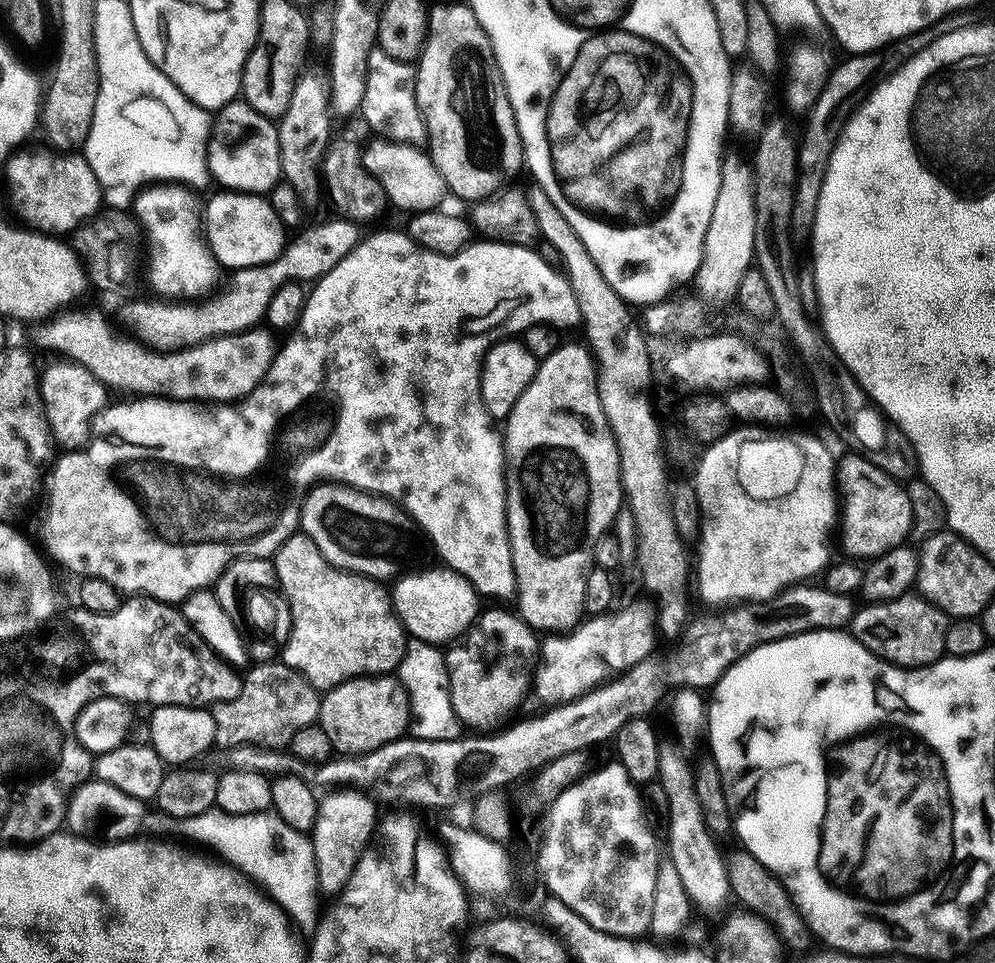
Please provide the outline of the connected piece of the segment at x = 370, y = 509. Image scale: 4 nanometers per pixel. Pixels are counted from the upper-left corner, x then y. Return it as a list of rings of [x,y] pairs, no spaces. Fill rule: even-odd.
[[[320,482],[308,489],[300,506],[299,531],[309,536],[326,559],[336,568],[362,576],[385,578],[392,572],[392,560],[388,556],[400,556],[412,548],[414,521],[400,506],[382,496],[351,488],[339,482]]]

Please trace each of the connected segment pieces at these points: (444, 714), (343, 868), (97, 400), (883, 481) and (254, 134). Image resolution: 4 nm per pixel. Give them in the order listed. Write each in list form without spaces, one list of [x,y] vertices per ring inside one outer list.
[[[411,637],[404,647],[404,656],[396,671],[397,679],[407,690],[411,702],[412,719],[409,735],[418,739],[455,740],[462,732],[462,725],[455,718],[449,692],[449,670],[445,666],[439,647]]]
[[[332,790],[319,797],[318,818],[310,833],[316,859],[316,883],[319,891],[339,894],[348,885],[352,871],[365,855],[368,839],[376,828],[377,801],[367,791]]]
[[[60,358],[57,364],[39,373],[38,391],[51,439],[55,443],[57,440],[64,450],[83,449],[92,435],[92,420],[106,406],[106,389],[102,381],[71,359]]]
[[[867,455],[838,460],[838,496],[842,501],[844,546],[852,556],[875,558],[905,543],[912,530],[907,487],[882,470]]]
[[[237,98],[223,105],[212,121],[212,135],[208,138],[208,171],[221,189],[233,192],[268,194],[281,183],[280,134],[269,117],[258,114]]]

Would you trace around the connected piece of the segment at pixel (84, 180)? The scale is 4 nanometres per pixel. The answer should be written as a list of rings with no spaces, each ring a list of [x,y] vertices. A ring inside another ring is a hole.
[[[43,151],[26,152],[22,156],[16,154],[9,159],[6,171],[12,183],[12,192],[29,225],[49,234],[72,234],[101,211],[104,189],[85,157],[83,160],[80,154],[51,154]]]

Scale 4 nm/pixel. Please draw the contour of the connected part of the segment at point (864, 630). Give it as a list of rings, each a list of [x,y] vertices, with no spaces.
[[[905,594],[893,600],[868,602],[857,611],[850,625],[851,639],[902,668],[922,668],[945,655],[944,643],[950,620],[919,594]]]

